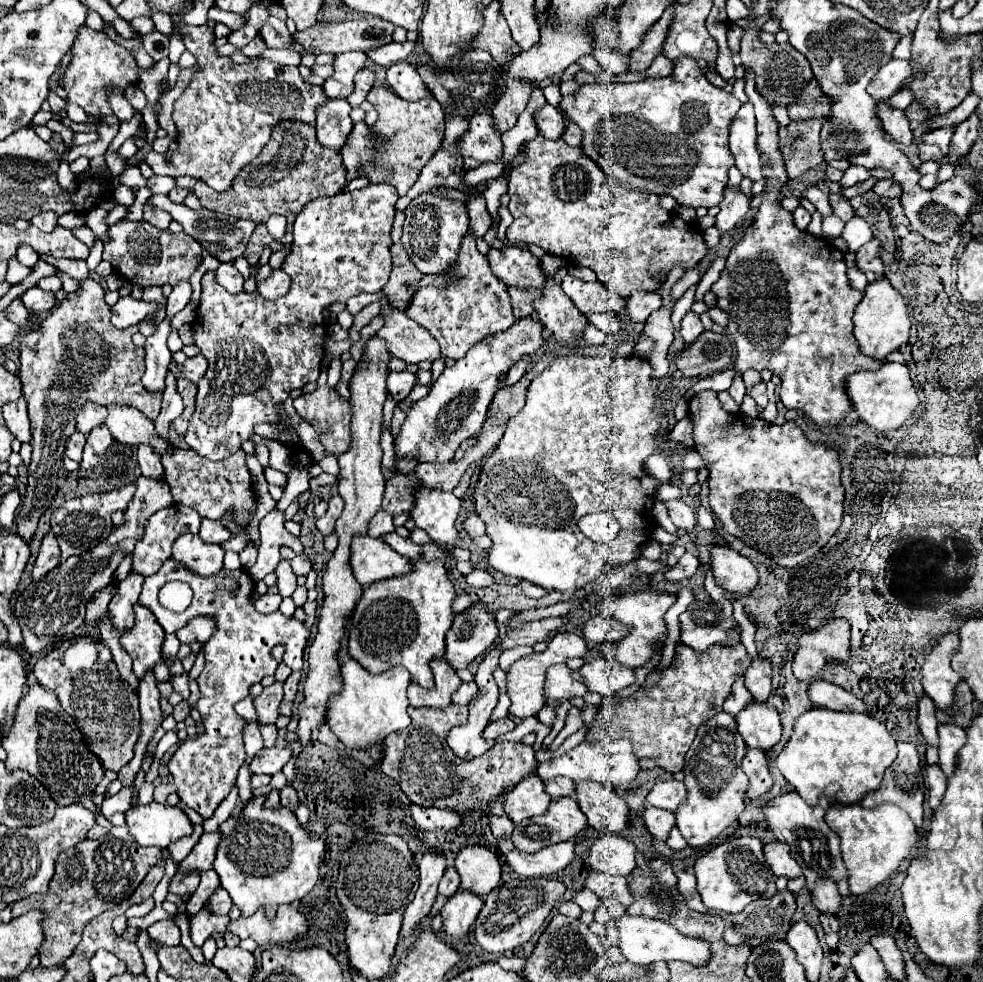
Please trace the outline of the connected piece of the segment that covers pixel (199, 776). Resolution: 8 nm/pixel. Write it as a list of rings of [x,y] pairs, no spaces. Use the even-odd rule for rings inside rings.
[[[169,557],[155,575],[145,579],[141,591],[141,603],[155,613],[165,633],[175,633],[179,627],[185,627],[189,619],[199,615],[213,617],[217,625],[217,631],[209,637],[209,647],[203,647],[205,667],[197,679],[201,689],[197,711],[205,725],[205,733],[195,737],[195,741],[183,741],[167,765],[169,773],[173,775],[173,783],[177,787],[179,799],[187,807],[195,809],[203,819],[209,819],[213,811],[219,807],[219,803],[229,795],[231,787],[235,785],[237,771],[247,759],[243,749],[243,739],[241,739],[245,719],[233,711],[233,705],[249,695],[249,687],[253,683],[275,673],[279,665],[271,655],[275,645],[285,647],[285,663],[293,671],[301,669],[303,649],[311,635],[311,631],[301,621],[297,621],[295,617],[285,617],[281,611],[273,611],[267,615],[257,613],[251,601],[253,585],[255,583],[249,577],[249,573],[229,571],[223,567],[221,571],[217,571],[217,575],[201,577],[201,575],[193,575],[193,571],[181,567],[177,559]],[[175,579],[185,581],[193,589],[193,601],[183,613],[167,611],[165,607],[161,607],[157,599],[159,589]]]

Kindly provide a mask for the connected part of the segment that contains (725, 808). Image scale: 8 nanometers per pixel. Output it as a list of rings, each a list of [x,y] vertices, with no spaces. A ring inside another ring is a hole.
[[[719,711],[709,723],[697,729],[697,737],[685,755],[685,787],[687,799],[681,809],[675,811],[677,827],[691,847],[703,847],[719,837],[745,809],[745,791],[749,785],[747,775],[741,771],[741,759],[745,757],[745,741],[737,731],[735,717]]]

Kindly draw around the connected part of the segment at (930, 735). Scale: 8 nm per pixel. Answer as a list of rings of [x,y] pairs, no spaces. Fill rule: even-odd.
[[[923,695],[917,703],[917,725],[921,735],[927,741],[927,763],[937,763],[937,747],[939,747],[939,737],[937,737],[937,719],[935,719],[935,703]]]

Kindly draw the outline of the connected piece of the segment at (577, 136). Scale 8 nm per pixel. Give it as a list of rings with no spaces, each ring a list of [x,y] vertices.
[[[569,121],[569,123],[565,125],[565,131],[563,131],[561,139],[563,139],[565,143],[569,143],[569,145],[581,145],[581,135],[583,135],[583,131],[581,131],[573,121]]]

